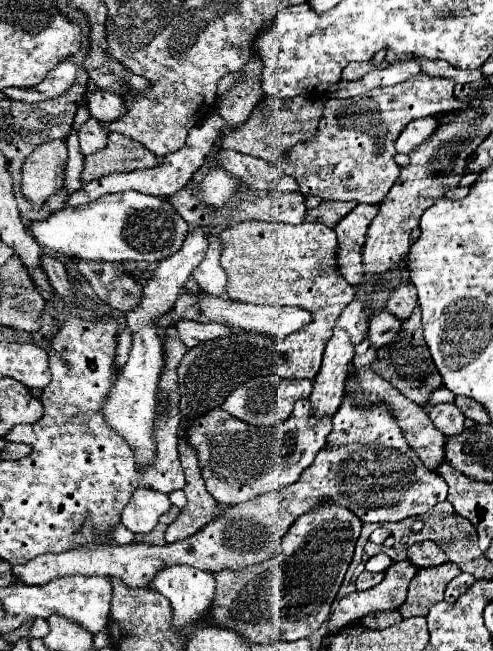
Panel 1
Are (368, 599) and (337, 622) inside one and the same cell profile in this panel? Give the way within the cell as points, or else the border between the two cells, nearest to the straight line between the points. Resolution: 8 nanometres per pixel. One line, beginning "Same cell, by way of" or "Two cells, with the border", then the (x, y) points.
Same cell, by way of (355, 611)

